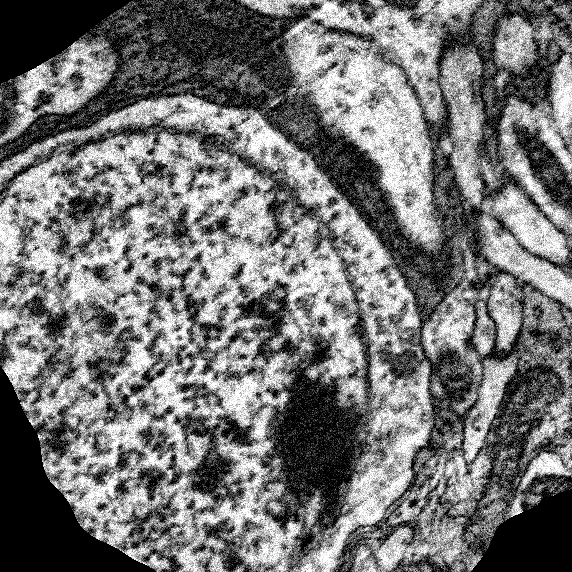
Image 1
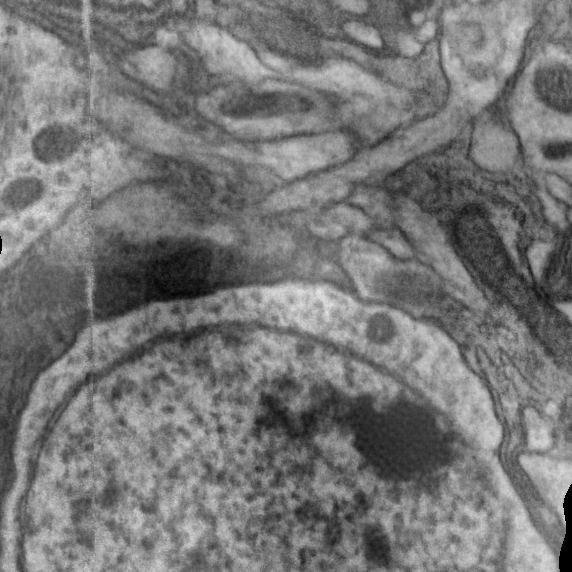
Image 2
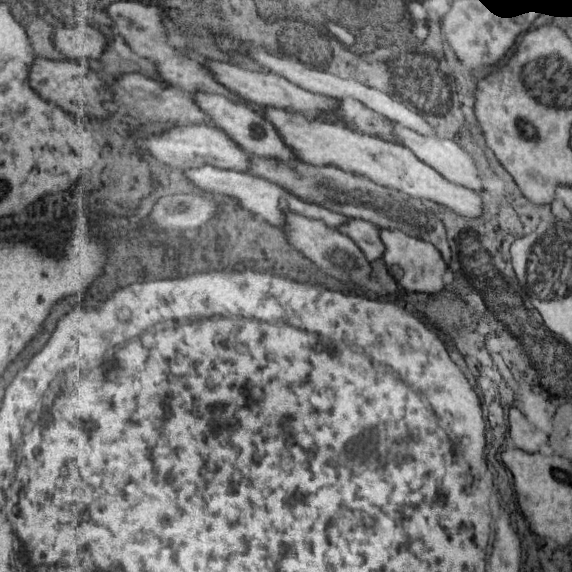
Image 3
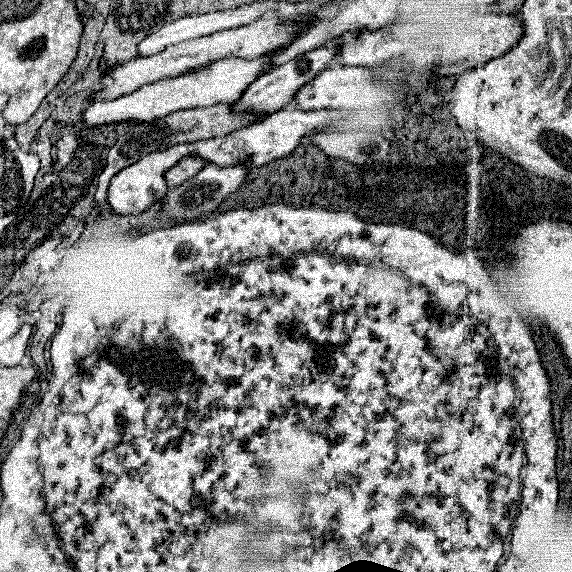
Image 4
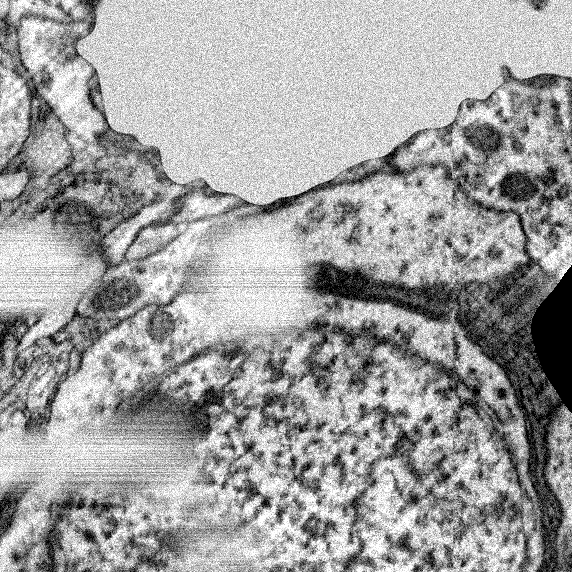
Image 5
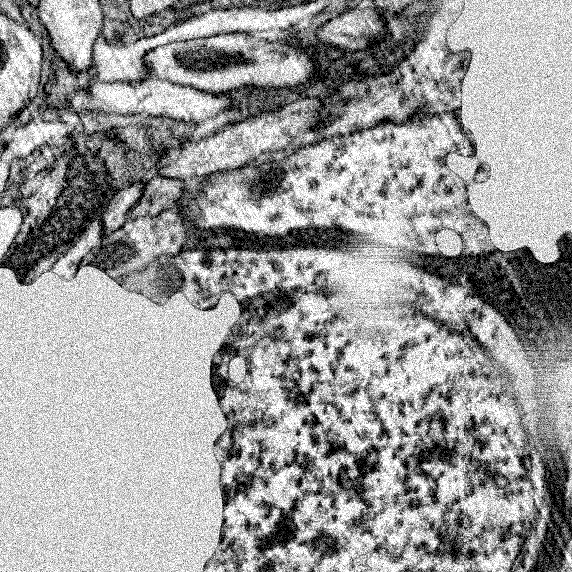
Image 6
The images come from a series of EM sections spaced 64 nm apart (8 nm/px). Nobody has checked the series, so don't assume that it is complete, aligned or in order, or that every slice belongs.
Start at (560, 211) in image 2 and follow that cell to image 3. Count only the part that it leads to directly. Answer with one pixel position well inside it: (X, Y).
(527, 107)

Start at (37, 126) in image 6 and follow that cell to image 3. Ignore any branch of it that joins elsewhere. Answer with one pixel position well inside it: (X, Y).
(566, 194)

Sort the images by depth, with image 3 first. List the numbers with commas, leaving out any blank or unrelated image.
3, 4, 2, 1, 5, 6

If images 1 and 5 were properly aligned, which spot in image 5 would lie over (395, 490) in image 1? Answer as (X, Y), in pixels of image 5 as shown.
(60, 402)

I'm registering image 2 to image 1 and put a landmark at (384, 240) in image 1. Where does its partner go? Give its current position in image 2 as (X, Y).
(265, 281)

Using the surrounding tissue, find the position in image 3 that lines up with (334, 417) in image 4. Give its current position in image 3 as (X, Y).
(199, 478)

